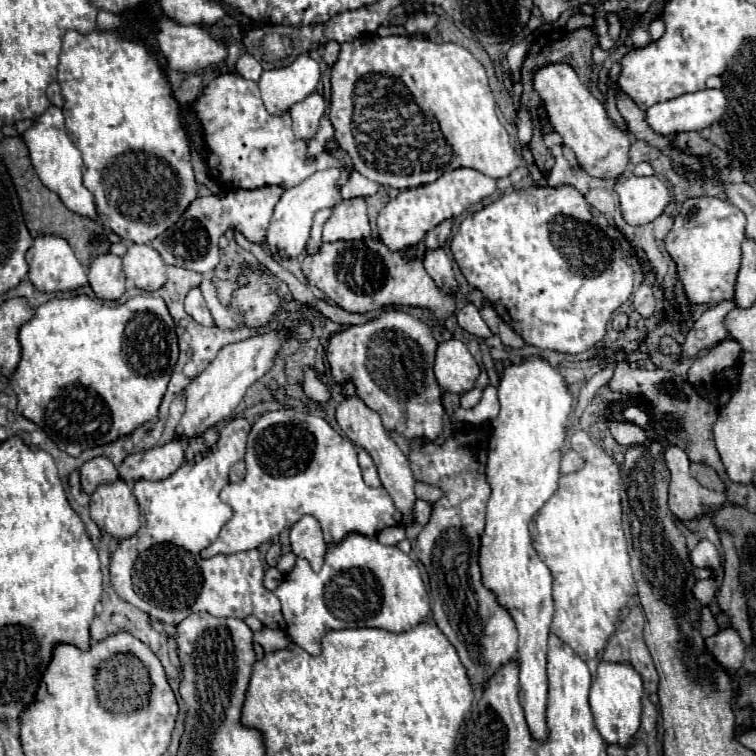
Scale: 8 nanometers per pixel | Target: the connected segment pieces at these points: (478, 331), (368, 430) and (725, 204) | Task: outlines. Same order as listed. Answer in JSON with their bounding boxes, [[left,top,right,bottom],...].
[[457,303,493,339],[337,395,415,527],[665,199,745,305]]

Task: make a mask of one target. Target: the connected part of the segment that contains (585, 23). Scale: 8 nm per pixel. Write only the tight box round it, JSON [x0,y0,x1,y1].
[567,13,593,31]

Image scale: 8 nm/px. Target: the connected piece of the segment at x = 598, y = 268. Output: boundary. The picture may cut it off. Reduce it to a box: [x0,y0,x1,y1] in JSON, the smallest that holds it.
[451,185,635,353]

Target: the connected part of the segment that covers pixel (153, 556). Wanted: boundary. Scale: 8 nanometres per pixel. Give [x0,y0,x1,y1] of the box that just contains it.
[111,419,285,629]

